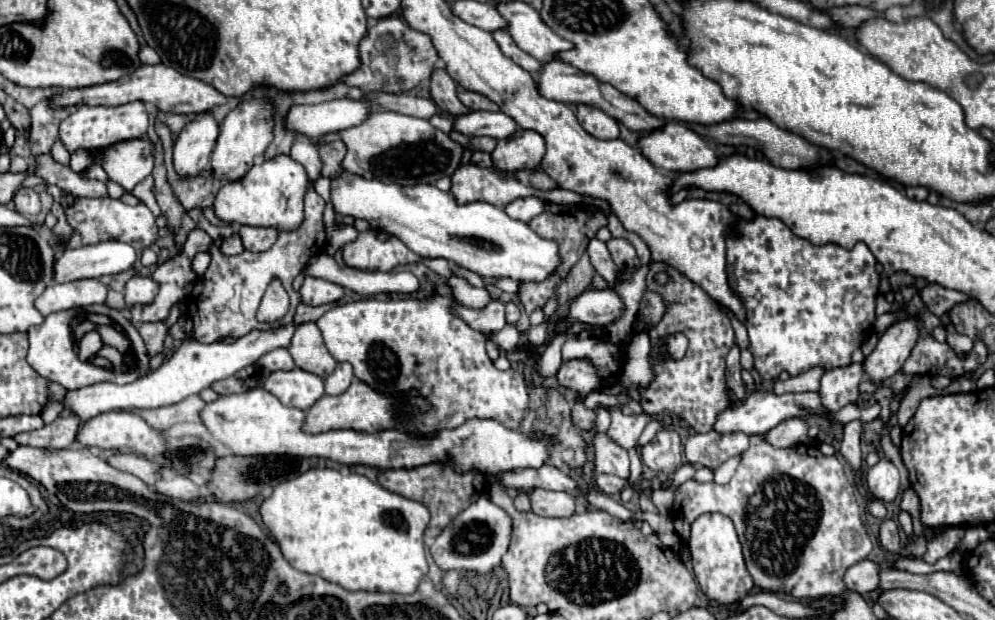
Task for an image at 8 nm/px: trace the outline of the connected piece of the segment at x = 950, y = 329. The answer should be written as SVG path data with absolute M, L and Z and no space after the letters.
M945 313L941 317L941 323L947 327L947 343L955 349L955 353L969 353L973 349L973 341L967 335L957 333L957 329L953 327L953 323L949 319L949 313Z

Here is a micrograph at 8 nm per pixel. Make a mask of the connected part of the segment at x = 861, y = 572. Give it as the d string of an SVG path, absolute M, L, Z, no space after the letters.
M859 561L855 565L851 565L845 575L843 575L843 583L849 591L857 591L861 595L877 589L879 585L879 567L873 561Z

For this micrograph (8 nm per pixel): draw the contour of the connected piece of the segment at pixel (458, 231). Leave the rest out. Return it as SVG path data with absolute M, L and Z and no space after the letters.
M349 173L349 179L331 181L331 201L339 215L367 219L373 229L395 235L411 251L423 257L445 257L487 279L509 277L519 283L539 283L561 265L557 241L539 237L527 223L511 219L491 203L457 205L449 191L439 191L435 185L399 187Z

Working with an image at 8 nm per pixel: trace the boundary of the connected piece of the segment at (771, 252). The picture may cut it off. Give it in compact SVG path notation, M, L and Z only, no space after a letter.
M753 215L753 219L739 217L733 223L727 235L727 277L731 289L745 305L749 351L755 357L755 369L765 381L777 379L783 371L795 377L813 367L829 371L851 365L851 353L861 347L875 323L875 299L879 293L875 263L873 253L863 243L857 243L853 249L843 249L837 243L813 245L797 237L779 219Z

